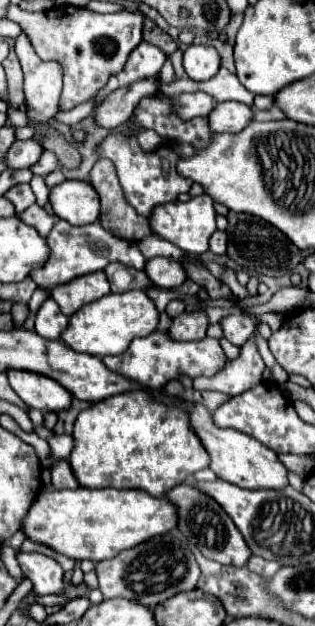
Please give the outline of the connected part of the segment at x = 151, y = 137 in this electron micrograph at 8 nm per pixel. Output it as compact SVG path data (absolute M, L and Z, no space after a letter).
M153 130L141 132L137 140L139 140L139 144L143 146L143 150L153 150L153 148L157 148L157 146L161 144L161 140L159 140L159 134L155 134Z

